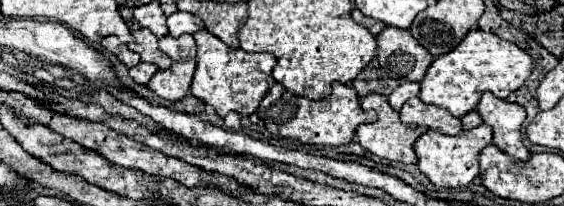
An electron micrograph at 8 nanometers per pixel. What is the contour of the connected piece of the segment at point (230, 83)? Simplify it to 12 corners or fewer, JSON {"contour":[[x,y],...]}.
{"contour":[[194,35],[190,93],[220,117],[252,115],[276,65],[270,53]]}

